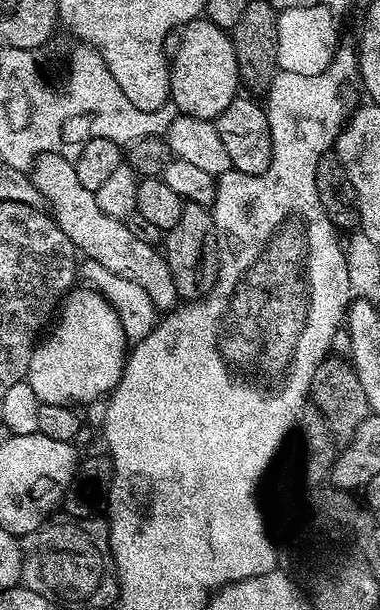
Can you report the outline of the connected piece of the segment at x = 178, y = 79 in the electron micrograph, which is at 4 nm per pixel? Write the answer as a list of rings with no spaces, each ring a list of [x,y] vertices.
[[[206,17],[191,19],[178,32],[179,44],[170,60],[171,98],[176,112],[189,117],[216,120],[240,94],[237,53],[230,34]]]

